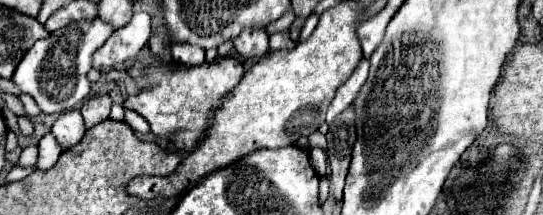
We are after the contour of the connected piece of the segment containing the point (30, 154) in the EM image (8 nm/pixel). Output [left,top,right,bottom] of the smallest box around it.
[18,146,36,168]

